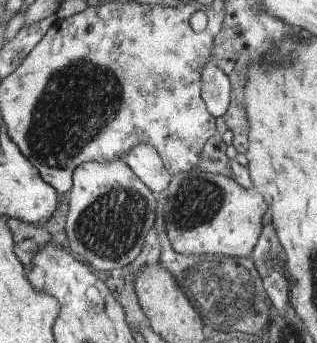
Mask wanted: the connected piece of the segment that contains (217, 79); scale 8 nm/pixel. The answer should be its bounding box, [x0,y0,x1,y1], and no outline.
[202,60,232,117]

